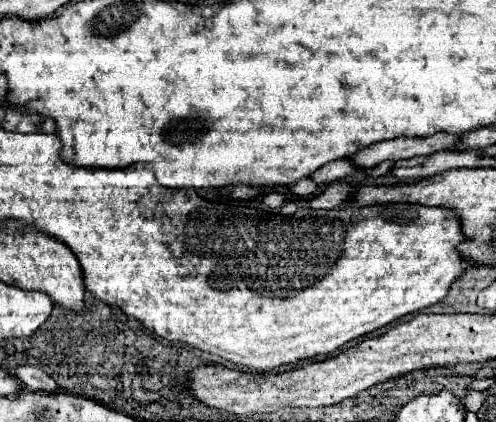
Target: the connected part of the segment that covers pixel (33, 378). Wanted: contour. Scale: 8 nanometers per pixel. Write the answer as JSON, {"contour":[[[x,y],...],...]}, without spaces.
{"contour":[[[20,366],[16,370],[18,378],[34,392],[44,392],[44,394],[54,394],[54,392],[64,392],[62,388],[58,388],[58,384],[40,368],[34,366]]]}

